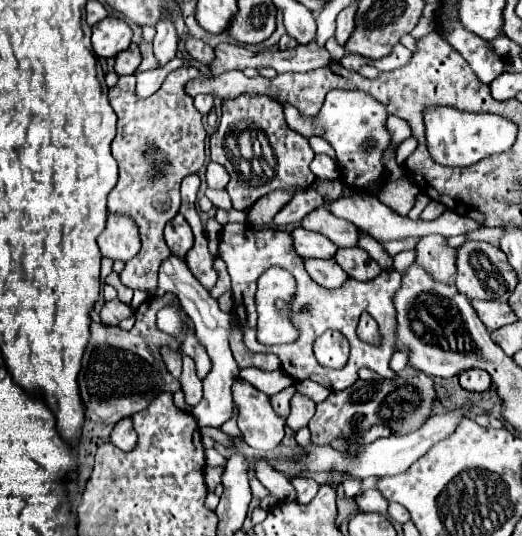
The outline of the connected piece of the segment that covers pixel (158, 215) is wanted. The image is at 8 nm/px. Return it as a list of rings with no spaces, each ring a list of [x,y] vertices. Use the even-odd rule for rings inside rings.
[[[181,66],[175,72],[167,76],[163,86],[149,98],[137,98],[135,94],[135,76],[121,76],[119,84],[109,90],[109,102],[117,114],[117,136],[111,144],[113,158],[119,164],[119,182],[117,186],[109,192],[107,198],[107,210],[117,212],[117,214],[127,214],[131,216],[141,232],[141,252],[133,256],[129,262],[125,262],[123,272],[119,274],[121,282],[129,288],[137,288],[147,292],[149,296],[155,296],[157,292],[157,270],[165,258],[171,256],[169,246],[165,244],[163,238],[163,228],[165,224],[179,212],[179,184],[185,176],[197,174],[201,166],[205,164],[205,140],[207,132],[201,114],[193,106],[193,98],[185,94],[185,84],[193,78],[199,78],[201,72],[193,66]]]

